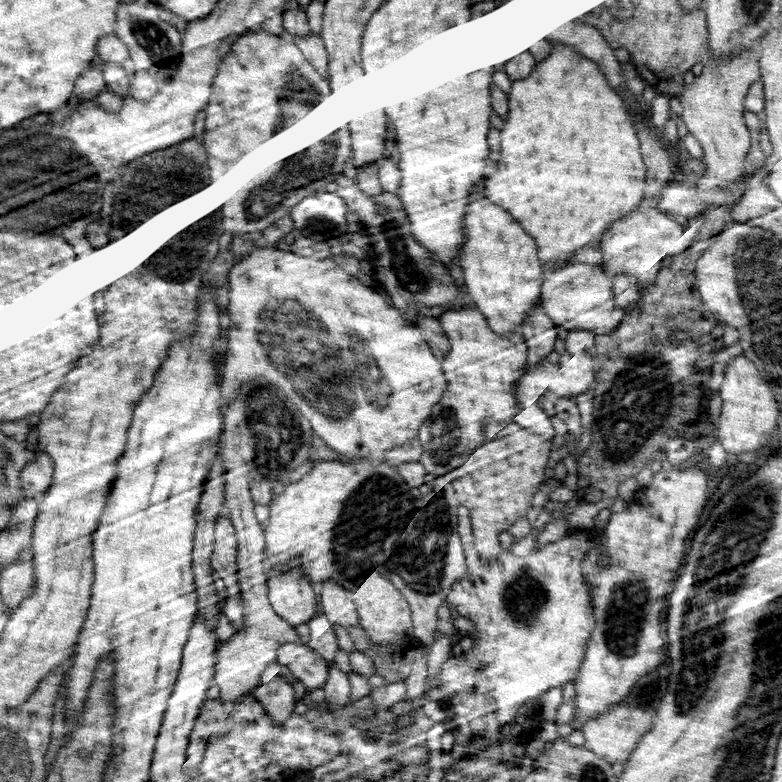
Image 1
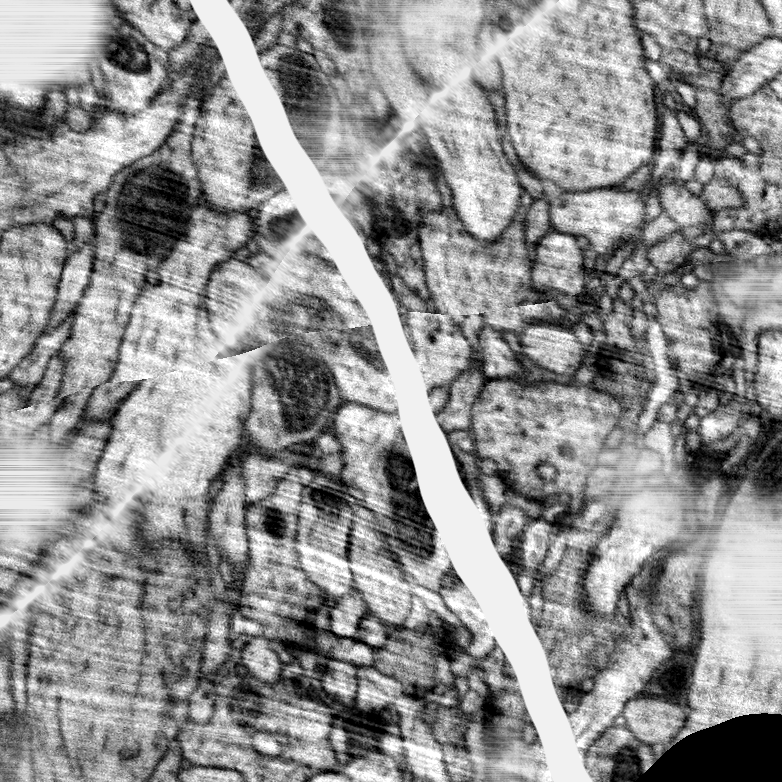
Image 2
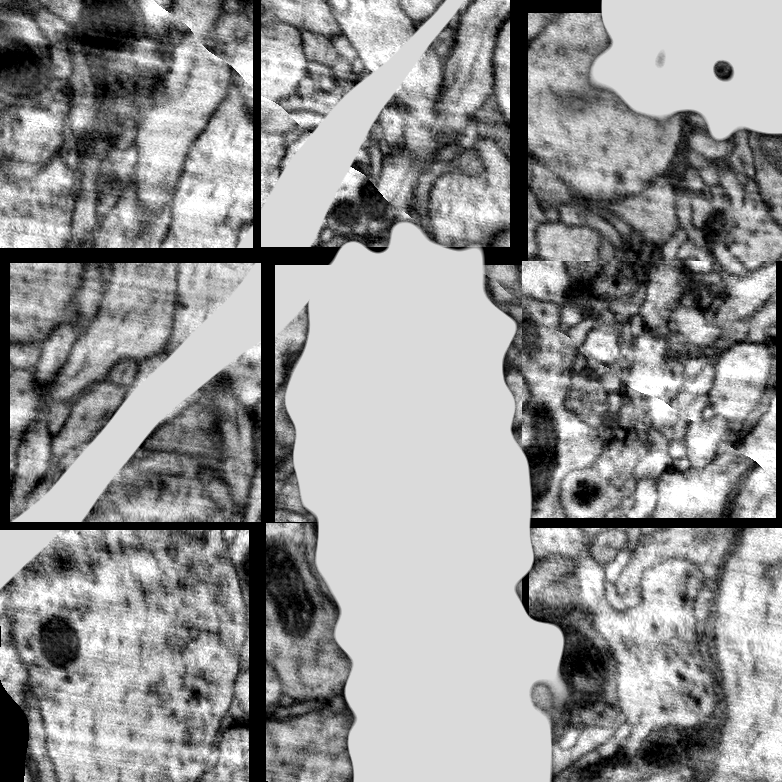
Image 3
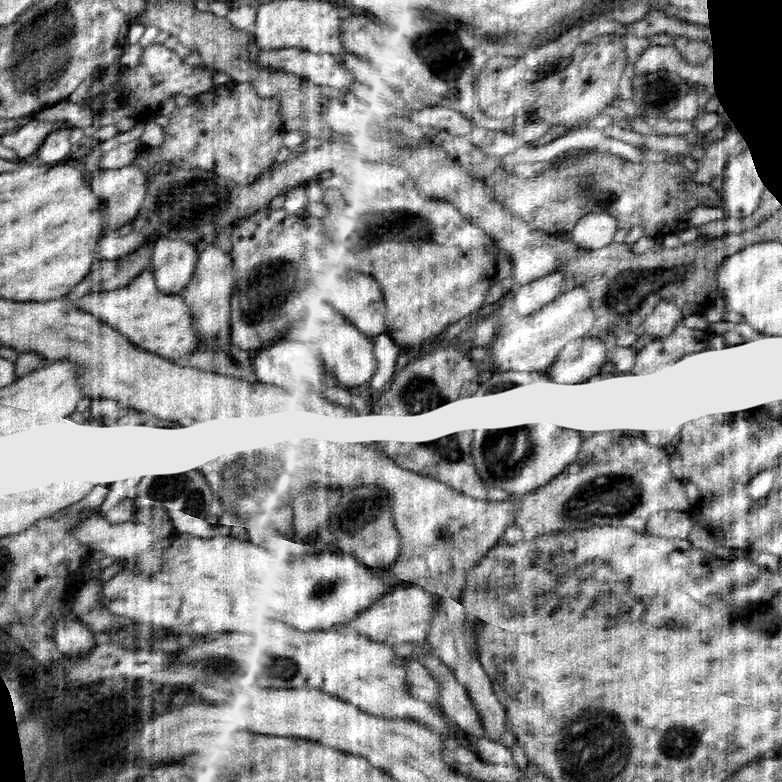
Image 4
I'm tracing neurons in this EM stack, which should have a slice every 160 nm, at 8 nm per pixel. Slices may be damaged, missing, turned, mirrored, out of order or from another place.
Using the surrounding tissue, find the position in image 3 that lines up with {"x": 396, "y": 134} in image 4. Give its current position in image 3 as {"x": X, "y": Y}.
{"x": 629, "y": 466}

